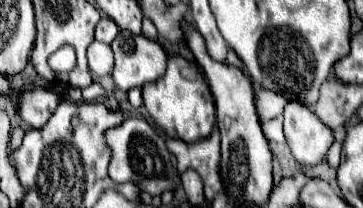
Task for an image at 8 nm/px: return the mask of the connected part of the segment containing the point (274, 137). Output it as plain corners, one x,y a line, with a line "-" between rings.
276,118
276,120
270,120
270,122
264,122
264,124
262,124
262,128
264,128
264,134
266,134
266,138
268,138
268,140
288,146
288,140
284,138
282,118

